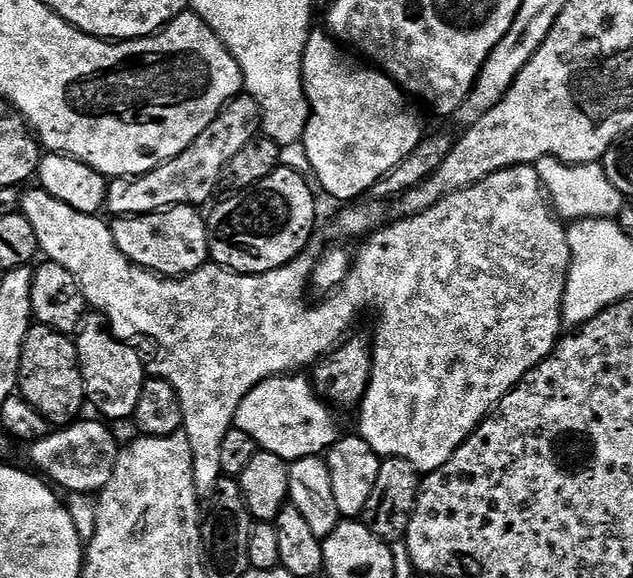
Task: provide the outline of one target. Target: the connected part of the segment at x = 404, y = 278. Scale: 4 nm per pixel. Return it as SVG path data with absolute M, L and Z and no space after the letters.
M517 164L515 166L508 166L504 170L499 170L494 172L490 176L486 176L480 182L475 182L473 186L466 187L465 190L459 190L453 194L445 194L442 200L438 200L433 207L426 208L421 214L411 215L409 218L397 218L390 221L389 226L384 226L381 230L376 230L364 243L360 246L360 251L355 252L354 257L351 259L351 266L348 270L345 280L339 287L329 293L327 296L321 297L321 302L317 306L307 306L304 303L304 289L309 289L310 277L312 274L313 259L308 256L301 256L296 258L293 262L287 262L282 268L277 270L271 270L265 274L238 274L235 270L226 270L223 266L217 266L215 264L206 264L202 268L198 268L193 274L186 274L179 278L166 278L158 274L153 274L150 270L144 270L141 266L135 266L135 264L121 252L118 247L114 244L114 236L112 235L111 225L106 221L103 222L103 217L94 214L83 214L78 212L74 208L70 208L70 204L62 204L62 200L54 200L54 196L50 196L44 190L39 188L33 188L33 190L23 191L20 194L20 205L18 207L19 213L26 216L26 220L30 220L30 228L34 228L34 236L38 236L38 244L40 245L39 253L43 255L47 261L57 262L62 264L62 268L66 268L66 272L70 272L70 276L74 276L74 280L78 280L78 284L82 288L84 293L84 301L93 311L102 312L105 319L113 327L116 326L129 326L136 334L141 334L144 338L149 338L154 345L160 346L160 351L156 354L156 363L151 363L150 370L153 375L162 380L166 380L174 388L174 392L178 392L178 400L182 404L182 412L184 413L184 424L182 427L182 434L188 437L188 446L192 451L190 451L190 457L192 463L194 464L194 488L196 489L197 495L207 496L212 493L212 490L216 486L216 482L220 477L222 477L220 472L220 461L222 460L222 439L226 437L226 432L233 429L234 419L238 408L242 404L242 400L245 396L253 390L259 382L264 382L267 378L278 378L282 374L291 374L293 372L303 371L303 366L305 368L311 367L313 364L320 361L337 342L341 341L342 335L349 329L348 325L359 316L363 310L373 310L376 313L376 335L373 333L371 335L370 341L372 344L372 375L368 381L368 390L364 394L364 398L360 401L358 407L358 413L360 413L360 430L358 430L359 437L366 440L366 444L370 444L370 448L374 448L374 452L380 455L381 459L385 458L401 458L406 460L406 464L410 464L417 470L421 475L431 474L432 471L442 468L442 464L446 464L446 460L450 460L450 456L459 446L463 444L465 440L469 438L471 434L475 432L480 427L481 422L485 418L489 417L493 413L495 407L500 405L502 399L507 396L510 391L519 383L523 382L524 378L527 376L531 370L533 370L543 358L548 357L552 353L554 347L556 347L558 339L562 334L562 319L560 317L560 305L562 304L562 296L564 295L564 285L568 279L568 265L572 257L570 256L570 244L568 243L568 231L566 229L565 223L561 221L559 217L554 213L545 193L544 187L540 184L540 177L536 175L536 167L532 164Z

